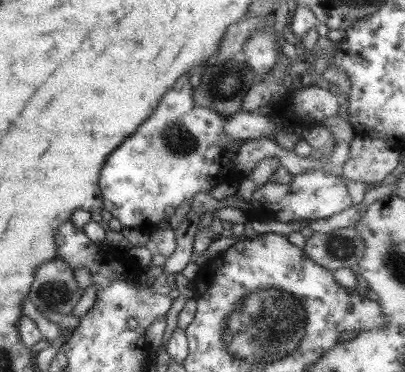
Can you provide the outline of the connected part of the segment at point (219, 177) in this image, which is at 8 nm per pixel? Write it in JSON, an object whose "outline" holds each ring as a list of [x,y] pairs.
{"outline":[[[180,76],[175,81],[175,84],[173,84],[173,86],[159,99],[153,112],[135,129],[135,132],[132,132],[127,136],[121,144],[118,144],[118,146],[115,147],[115,150],[110,152],[103,161],[103,168],[101,168],[101,172],[99,172],[99,177],[97,179],[100,200],[102,200],[102,208],[105,208],[115,220],[118,220],[121,226],[125,226],[125,228],[140,229],[141,232],[151,234],[154,228],[157,228],[157,224],[165,218],[163,213],[165,208],[177,208],[183,200],[189,200],[189,198],[192,198],[197,192],[207,193],[218,185],[223,187],[224,184],[242,181],[243,185],[246,186],[247,179],[242,179],[240,173],[235,171],[235,152],[239,150],[241,142],[230,139],[223,132],[223,127],[228,117],[218,115],[212,108],[203,108],[202,106],[195,104],[192,99],[192,89],[193,87],[189,83],[188,76]]]}

